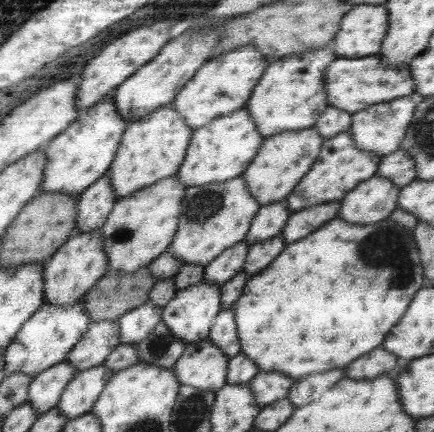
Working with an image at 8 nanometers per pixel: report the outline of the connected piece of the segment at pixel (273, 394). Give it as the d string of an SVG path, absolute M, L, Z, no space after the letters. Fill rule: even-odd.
M259 371L248 383L256 403L263 408L270 402L286 398L292 385L292 379L278 371Z

